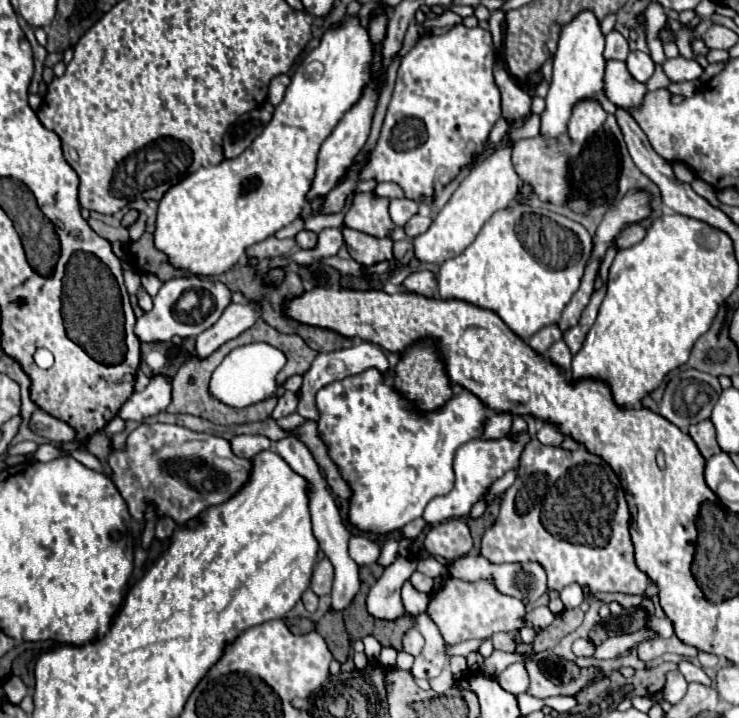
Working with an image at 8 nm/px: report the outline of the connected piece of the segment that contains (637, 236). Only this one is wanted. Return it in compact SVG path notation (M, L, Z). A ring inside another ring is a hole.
M636 228L636 232L622 232L622 234L616 238L614 248L616 248L616 250L626 250L626 248L638 244L638 242L644 238L644 234L646 234L646 228Z

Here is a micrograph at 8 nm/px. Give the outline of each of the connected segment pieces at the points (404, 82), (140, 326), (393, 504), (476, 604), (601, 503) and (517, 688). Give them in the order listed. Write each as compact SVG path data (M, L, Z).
M458 24L454 28L450 28L448 32L442 32L442 34L430 34L430 36L422 36L416 46L400 60L400 68L398 68L398 76L396 76L396 84L394 84L394 92L392 92L392 98L390 98L390 104L388 104L388 110L386 110L386 116L384 116L384 124L382 124L382 132L380 132L380 138L370 154L370 160L366 164L366 168L362 170L360 174L360 180L368 180L368 178L376 178L378 182L396 182L404 192L406 192L406 198L412 198L412 200L418 200L418 196L428 196L428 198L434 198L436 192L440 192L446 184L450 184L458 174L460 170L472 160L472 156L476 152L482 150L486 138L488 138L488 132L490 128L494 126L494 122L500 118L500 90L494 82L494 46L492 46L492 36L488 30L476 26L476 28L466 28L464 24Z
M178 276L162 284L154 296L154 308L140 316L134 334L140 342L170 342L174 336L194 338L208 330L230 304L230 290L222 282L206 280L200 276Z
M366 370L358 376L350 376L350 378L344 378L344 380L338 380L338 382L332 382L328 386L324 386L318 394L316 394L316 404L318 404L318 410L320 410L320 420L318 420L318 430L320 430L320 436L324 438L324 442L328 444L328 450L330 450L330 458L338 464L342 476L348 480L350 488L352 488L352 500L350 500L350 524L358 526L360 530L364 532L376 532L376 534L384 534L384 532L392 532L392 530L400 530L404 524L416 520L422 516L426 504L436 498L436 496L444 496L446 492L452 490L452 484L454 484L454 470L452 470L452 462L454 462L454 452L458 446L478 438L482 434L482 428L484 428L484 414L486 414L486 406L474 396L470 394L468 390L462 390L458 396L454 396L452 400L448 400L440 410L436 412L426 412L426 414L418 414L414 404L410 404L408 400L404 400L390 384L392 380L392 370L382 376L378 370Z
M444 578L440 590L430 594L430 604L426 608L426 614L434 620L434 624L438 624L442 638L450 644L474 638L490 638L496 632L514 632L526 624L524 603L498 592L492 580L466 582L458 578Z
M536 438L522 450L518 478L506 490L500 514L484 534L482 556L492 564L538 562L556 592L572 582L610 594L644 594L648 588L648 576L634 564L630 512L618 476L586 448L568 452L544 446Z
M524 662L510 664L504 672L500 672L498 684L510 694L526 692L526 688L528 688L528 672L524 668Z

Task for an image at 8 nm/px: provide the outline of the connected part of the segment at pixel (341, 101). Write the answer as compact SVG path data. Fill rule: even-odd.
M346 14L336 28L330 28L320 38L320 44L304 58L302 66L292 74L292 82L286 88L284 100L274 108L274 116L262 134L234 160L222 160L216 166L202 166L186 180L178 182L166 192L158 206L154 244L158 250L168 254L170 262L178 268L190 270L192 274L208 276L222 274L230 270L242 256L244 250L272 234L280 228L294 222L306 206L306 192L314 178L316 156L320 144L330 136L342 116L358 104L364 88L372 80L372 62L374 62L374 44L364 26L360 26L358 16ZM318 60L324 66L324 72L318 80L312 80L304 74L304 68Z

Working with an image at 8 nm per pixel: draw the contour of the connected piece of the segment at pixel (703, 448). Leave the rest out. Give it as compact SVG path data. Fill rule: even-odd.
M704 420L704 422L700 422L700 424L690 426L690 436L692 436L692 440L696 442L700 454L702 454L706 460L708 460L710 456L722 452L720 446L718 446L718 442L716 442L716 432L714 432L714 426L712 426L710 420Z

